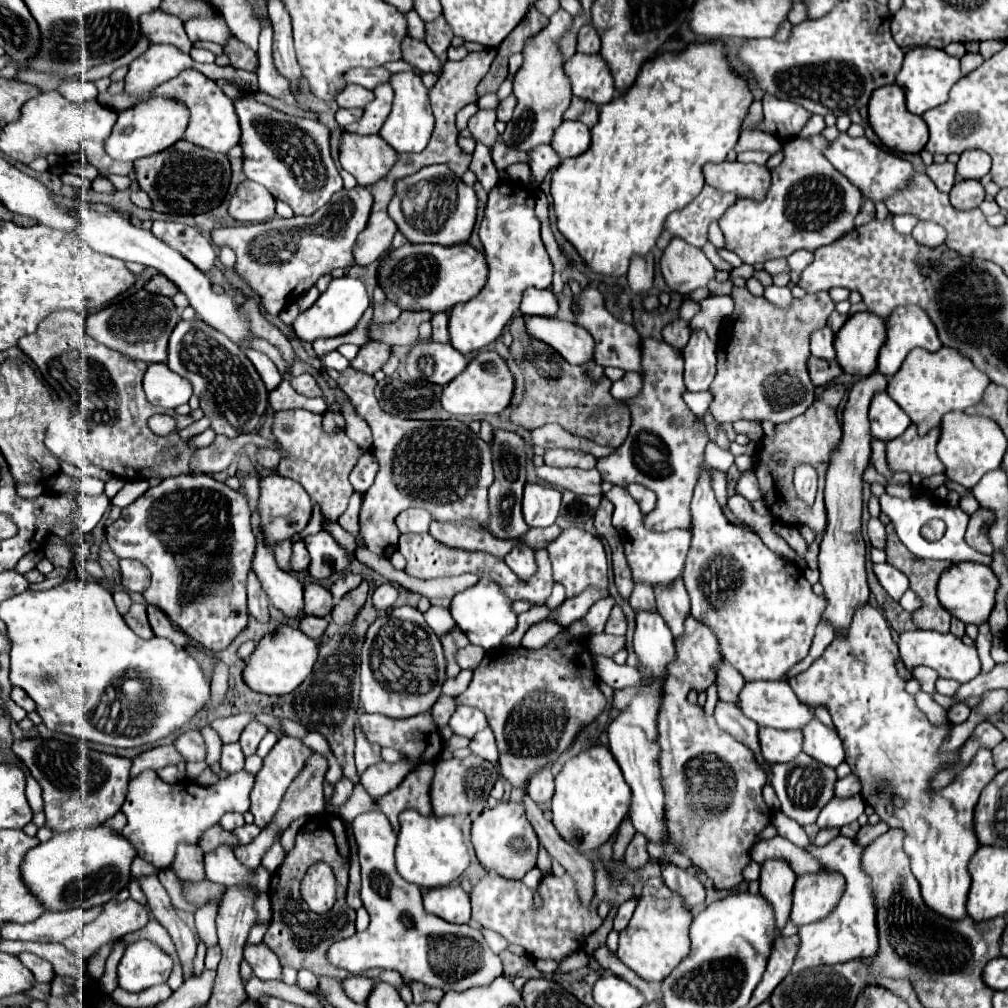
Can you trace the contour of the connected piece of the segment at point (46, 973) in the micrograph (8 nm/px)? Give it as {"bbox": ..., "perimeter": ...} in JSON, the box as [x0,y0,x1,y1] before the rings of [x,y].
{"bbox":[17,952,55,982],"perimeter":[[[21,952],[17,958],[21,960],[23,966],[27,966],[33,972],[37,982],[51,982],[53,980],[53,976],[55,976],[53,974],[53,966],[47,960],[43,960],[39,956],[33,956],[29,952]]]}

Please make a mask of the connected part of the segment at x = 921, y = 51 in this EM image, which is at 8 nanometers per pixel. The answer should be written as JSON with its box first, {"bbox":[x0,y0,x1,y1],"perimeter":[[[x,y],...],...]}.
{"bbox":[897,46,961,114],"perimeter":[[[917,46],[911,48],[905,54],[903,66],[897,74],[899,86],[905,90],[907,96],[907,110],[911,114],[923,114],[931,108],[937,108],[949,100],[949,90],[953,84],[961,80],[961,68],[959,68],[959,58],[949,56],[945,50],[939,48],[929,48],[929,46]]]}

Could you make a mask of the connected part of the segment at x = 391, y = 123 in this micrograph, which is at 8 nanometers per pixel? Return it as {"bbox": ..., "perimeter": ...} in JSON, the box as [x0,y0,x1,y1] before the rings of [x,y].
{"bbox":[379,72,433,152],"perimeter":[[[401,72],[391,76],[391,86],[395,90],[393,98],[393,110],[389,118],[385,120],[379,136],[397,152],[423,152],[427,146],[431,132],[433,132],[433,114],[429,108],[429,98],[427,98],[427,88],[423,86],[421,78],[413,72]]]}

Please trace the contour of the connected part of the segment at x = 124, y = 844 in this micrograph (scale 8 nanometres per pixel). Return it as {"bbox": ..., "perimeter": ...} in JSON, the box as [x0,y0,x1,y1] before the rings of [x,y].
{"bbox":[21,824,137,910],"perimeter":[[[101,824],[55,834],[49,842],[27,852],[21,874],[27,888],[49,910],[95,908],[113,900],[131,882],[131,864],[137,858],[133,844],[117,830]]]}

